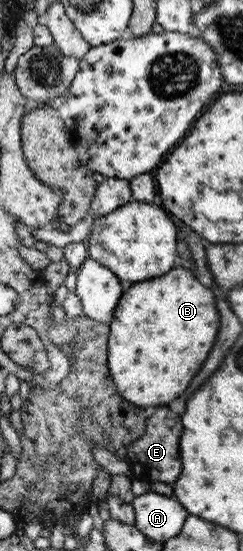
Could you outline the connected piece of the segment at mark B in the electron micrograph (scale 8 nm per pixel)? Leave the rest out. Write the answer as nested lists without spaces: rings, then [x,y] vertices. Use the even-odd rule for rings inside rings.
[[[172,268],[160,278],[132,284],[120,296],[108,325],[106,364],[111,379],[114,380],[115,391],[132,406],[155,410],[160,404],[168,404],[170,400],[178,398],[180,392],[190,384],[192,376],[198,372],[214,344],[218,332],[218,312],[212,292],[202,286],[192,276],[192,272],[186,268]]]

